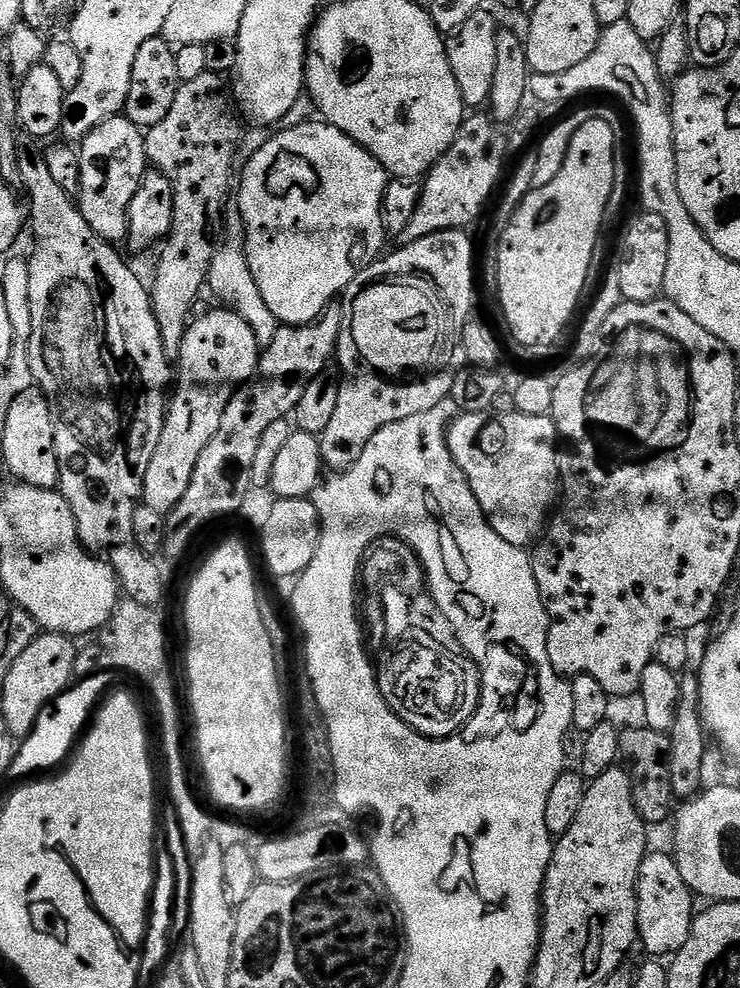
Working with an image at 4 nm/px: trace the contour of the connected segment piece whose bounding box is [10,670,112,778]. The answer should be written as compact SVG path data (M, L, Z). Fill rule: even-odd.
M100 670L91 676L81 679L79 682L73 683L71 687L61 692L44 709L44 712L38 718L38 722L32 727L31 734L23 737L16 753L16 759L12 761L11 775L32 778L35 777L32 776L35 772L44 772L47 768L57 767L56 769L59 769L69 759L74 745L81 739L82 733L93 715L94 709L101 703L105 693L109 691L107 688L111 686L112 680L107 675L111 676L107 671ZM72 743L74 743L73 748ZM68 751L70 751L69 756Z

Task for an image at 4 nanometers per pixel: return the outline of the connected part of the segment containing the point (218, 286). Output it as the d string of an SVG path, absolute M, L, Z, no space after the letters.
M230 206L225 209L225 217L222 225L214 258L210 262L210 270L205 280L209 293L212 292L225 307L239 314L243 321L254 332L255 340L262 348L270 345L274 340L279 320L271 314L269 306L259 293L258 284L250 271L248 256L244 252L244 219L241 218L239 207Z

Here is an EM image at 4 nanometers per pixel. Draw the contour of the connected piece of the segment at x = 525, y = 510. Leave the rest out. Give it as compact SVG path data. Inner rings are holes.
M460 412L446 435L450 454L474 490L488 525L510 546L527 549L535 545L558 500L560 461L551 415Z

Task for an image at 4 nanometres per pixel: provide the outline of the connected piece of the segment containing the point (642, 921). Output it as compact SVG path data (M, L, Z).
M649 851L640 867L640 877L636 879L638 944L648 951L649 957L671 958L678 950L682 950L682 946L686 946L694 915L692 900L694 894L686 886L675 859L669 853L667 856L664 852Z

